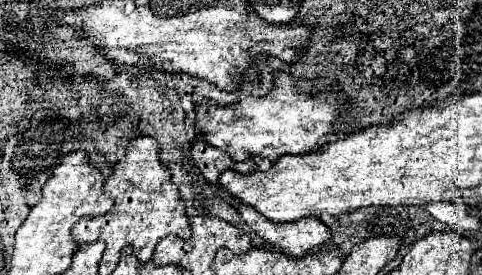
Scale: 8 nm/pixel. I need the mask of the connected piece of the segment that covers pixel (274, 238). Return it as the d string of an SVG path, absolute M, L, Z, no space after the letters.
M240 204L238 211L261 239L289 257L305 257L309 251L331 241L331 231L317 217L303 217L295 223L273 223L251 206Z

